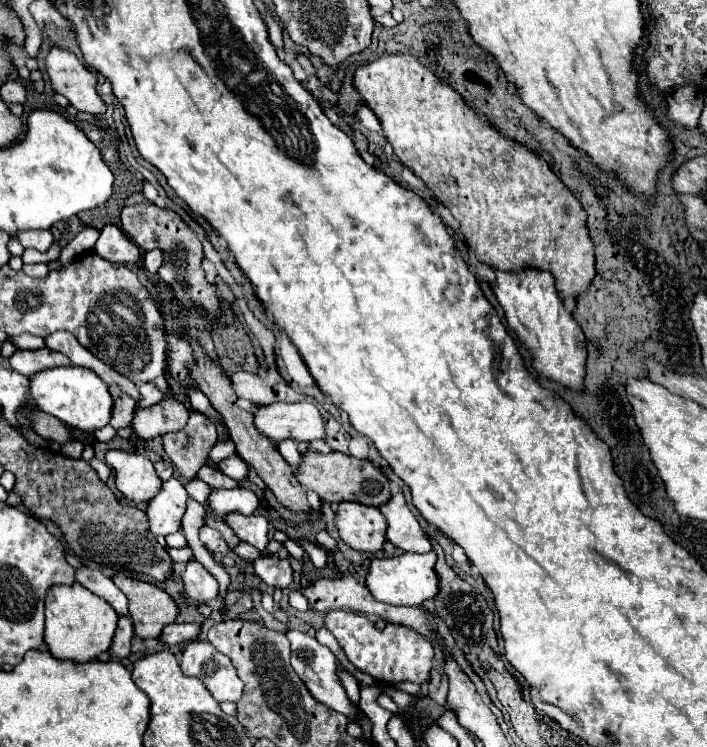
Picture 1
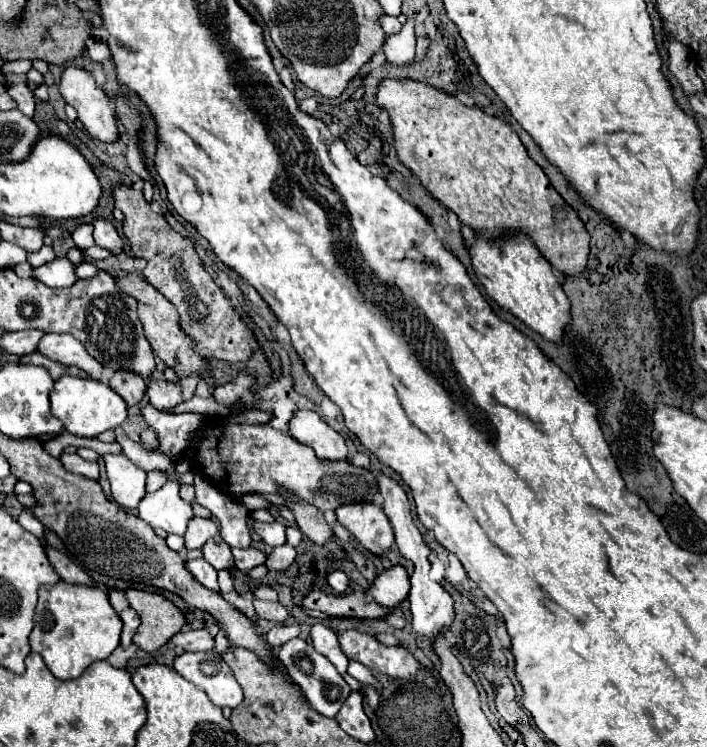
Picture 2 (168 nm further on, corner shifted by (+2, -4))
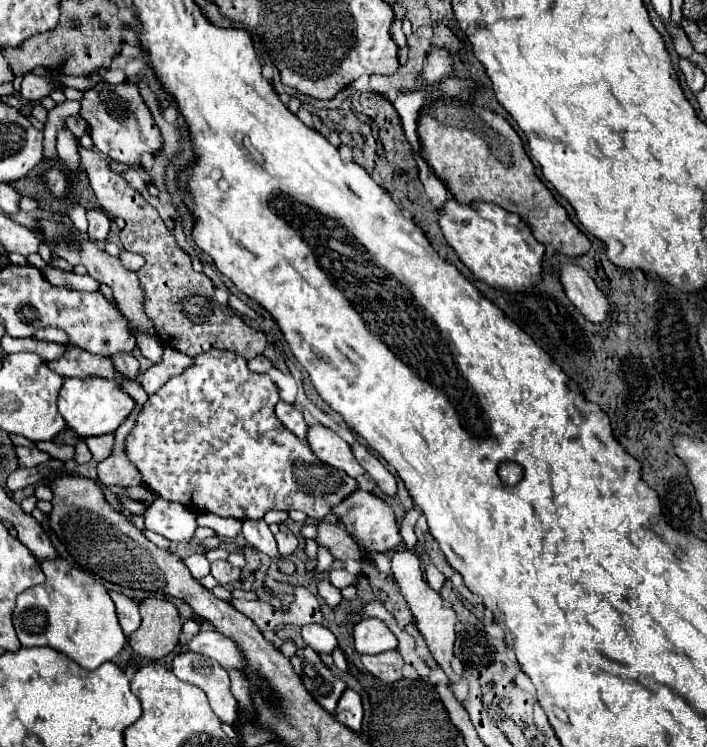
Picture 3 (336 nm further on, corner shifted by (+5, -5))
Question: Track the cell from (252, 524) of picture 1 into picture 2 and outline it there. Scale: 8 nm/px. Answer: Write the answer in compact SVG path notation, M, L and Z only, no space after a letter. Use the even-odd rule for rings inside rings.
M199 472L195 474L195 502L203 508L207 508L219 522L221 522L221 538L231 546L231 548L247 548L251 544L251 530L247 524L249 510L225 496L217 486L209 484Z

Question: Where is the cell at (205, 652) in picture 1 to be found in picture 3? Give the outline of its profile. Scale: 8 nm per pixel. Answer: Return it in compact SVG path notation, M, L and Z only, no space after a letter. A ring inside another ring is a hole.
M180 653L172 661L172 671L178 679L204 689L212 711L222 723L232 725L236 721L238 703L230 691L230 677L218 661L198 653Z

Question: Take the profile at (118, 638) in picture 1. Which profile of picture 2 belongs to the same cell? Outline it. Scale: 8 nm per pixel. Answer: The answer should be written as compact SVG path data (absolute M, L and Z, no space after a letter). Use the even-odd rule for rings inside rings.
M125 608L119 616L121 616L121 620L123 620L121 646L123 646L123 648L129 648L129 646L131 646L131 638L133 638L133 634L135 634L135 630L137 630L137 626L139 626L141 622L139 622L139 616L137 616L137 612L135 612L133 608Z

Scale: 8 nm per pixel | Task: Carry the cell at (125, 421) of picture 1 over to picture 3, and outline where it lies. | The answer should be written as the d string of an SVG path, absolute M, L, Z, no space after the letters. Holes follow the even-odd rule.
M116 353L112 357L112 361L114 361L114 367L122 373L122 377L136 381L136 377L140 373L140 363L136 361L136 357L132 353Z

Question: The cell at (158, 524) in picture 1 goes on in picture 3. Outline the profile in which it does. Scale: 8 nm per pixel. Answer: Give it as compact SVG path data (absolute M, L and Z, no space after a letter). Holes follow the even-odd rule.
M156 497L144 511L144 525L170 539L172 543L184 543L196 531L196 513L176 501L162 501Z

